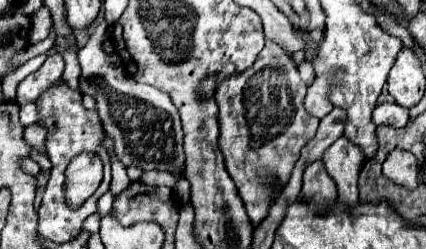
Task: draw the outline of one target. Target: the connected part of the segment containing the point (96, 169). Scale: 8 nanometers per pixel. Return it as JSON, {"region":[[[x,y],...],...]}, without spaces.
{"region":[[[80,154],[68,166],[66,192],[70,206],[78,208],[86,198],[94,194],[102,182],[102,160],[94,154]]]}

